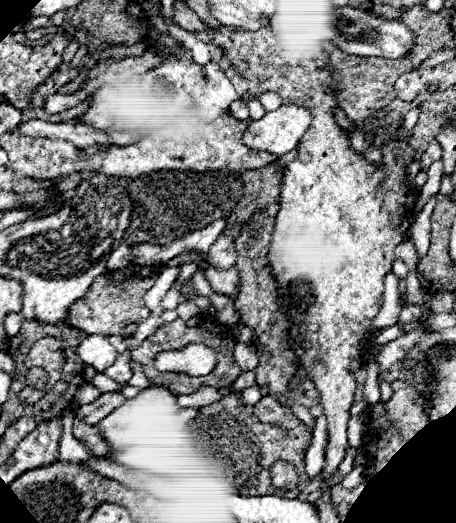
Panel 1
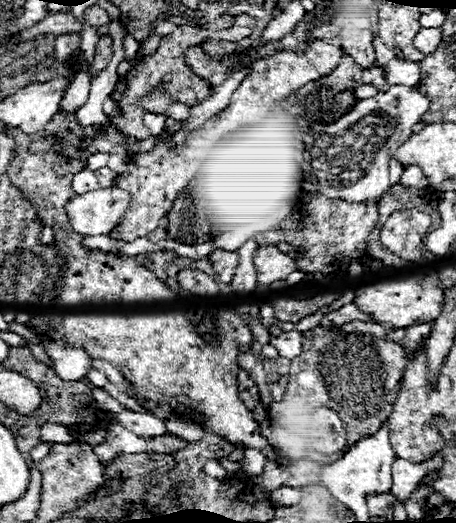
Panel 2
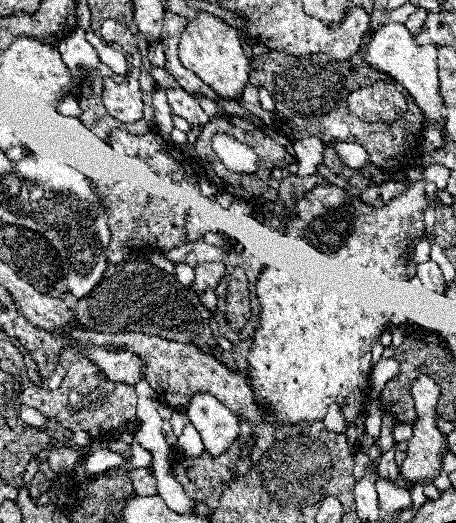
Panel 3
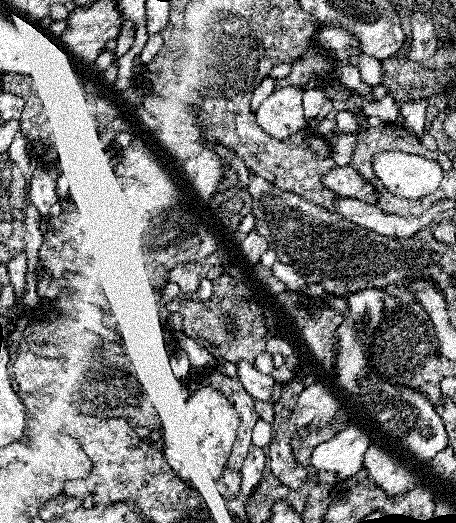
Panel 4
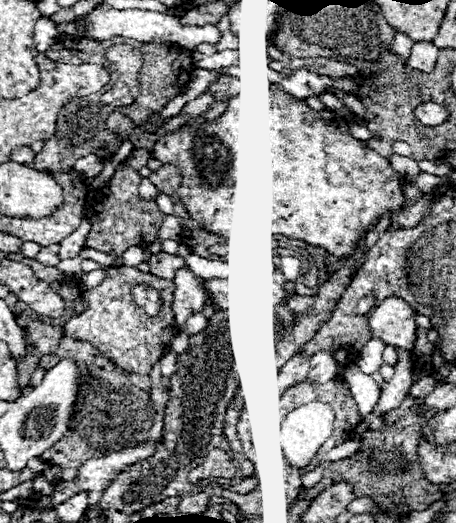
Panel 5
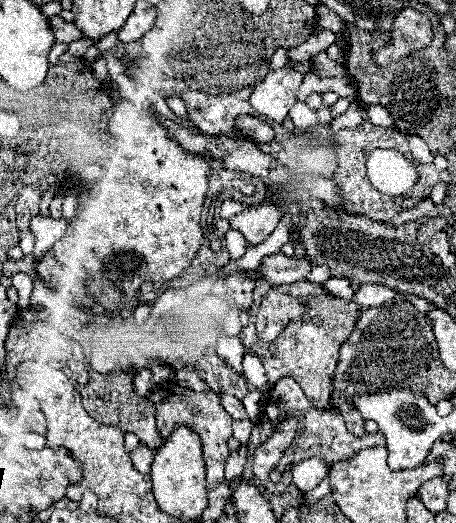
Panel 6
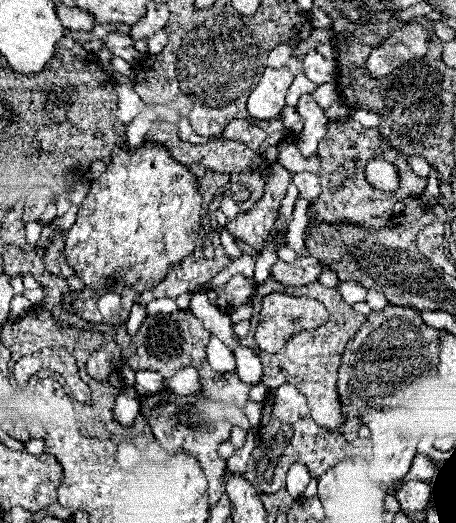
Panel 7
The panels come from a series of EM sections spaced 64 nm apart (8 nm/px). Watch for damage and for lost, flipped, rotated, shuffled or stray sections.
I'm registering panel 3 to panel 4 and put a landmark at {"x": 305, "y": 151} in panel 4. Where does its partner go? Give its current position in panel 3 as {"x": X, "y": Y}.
{"x": 180, "y": 389}

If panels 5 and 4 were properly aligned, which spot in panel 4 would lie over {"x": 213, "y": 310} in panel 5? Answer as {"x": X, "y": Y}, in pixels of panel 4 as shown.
{"x": 272, "y": 253}

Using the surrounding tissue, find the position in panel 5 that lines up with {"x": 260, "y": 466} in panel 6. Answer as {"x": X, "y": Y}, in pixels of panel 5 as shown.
{"x": 11, "y": 269}

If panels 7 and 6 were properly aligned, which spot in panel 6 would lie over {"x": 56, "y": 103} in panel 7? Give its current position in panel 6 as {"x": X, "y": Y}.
{"x": 51, "y": 114}

